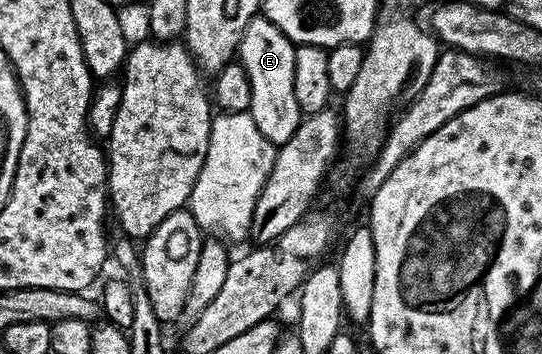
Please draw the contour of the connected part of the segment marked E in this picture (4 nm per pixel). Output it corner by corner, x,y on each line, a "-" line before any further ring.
263,16
253,18
244,29
238,51
238,60
246,68
246,76
250,76
250,108
247,113
251,114
254,124
258,124
258,132
278,148
298,132
302,121
298,100
294,97
295,51
292,41

